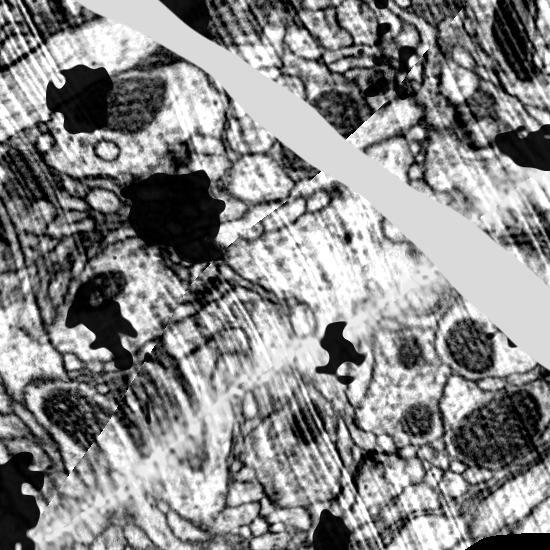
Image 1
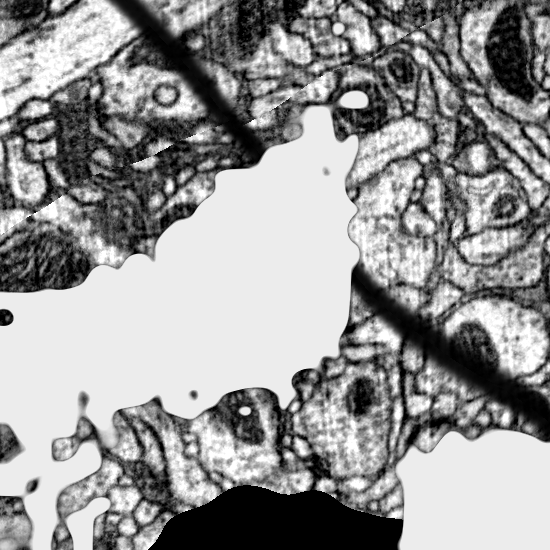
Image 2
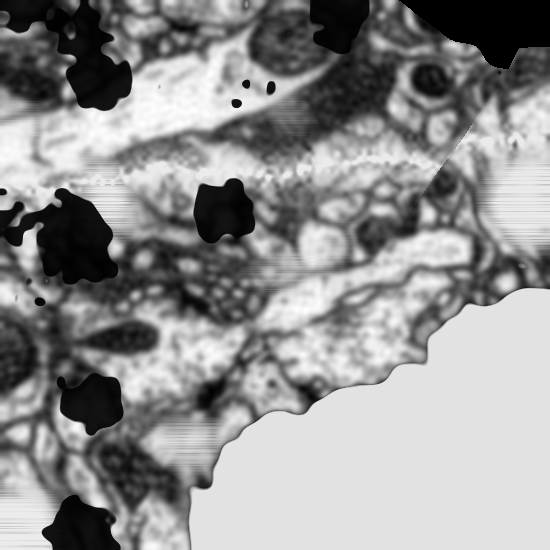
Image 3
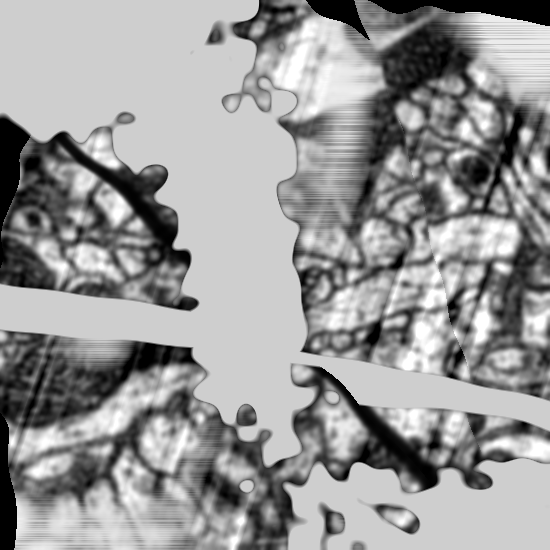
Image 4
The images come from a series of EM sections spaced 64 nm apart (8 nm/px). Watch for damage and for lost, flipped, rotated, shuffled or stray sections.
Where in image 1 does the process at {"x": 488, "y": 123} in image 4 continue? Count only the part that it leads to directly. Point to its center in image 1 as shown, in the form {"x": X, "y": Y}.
{"x": 353, "y": 15}

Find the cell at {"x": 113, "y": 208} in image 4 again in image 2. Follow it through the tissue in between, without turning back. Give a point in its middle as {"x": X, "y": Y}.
{"x": 28, "y": 183}

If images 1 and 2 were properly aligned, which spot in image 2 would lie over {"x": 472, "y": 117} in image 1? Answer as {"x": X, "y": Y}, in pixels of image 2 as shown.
{"x": 468, "y": 140}

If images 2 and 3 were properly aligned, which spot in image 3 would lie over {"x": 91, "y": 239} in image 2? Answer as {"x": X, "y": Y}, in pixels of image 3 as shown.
{"x": 47, "y": 338}

